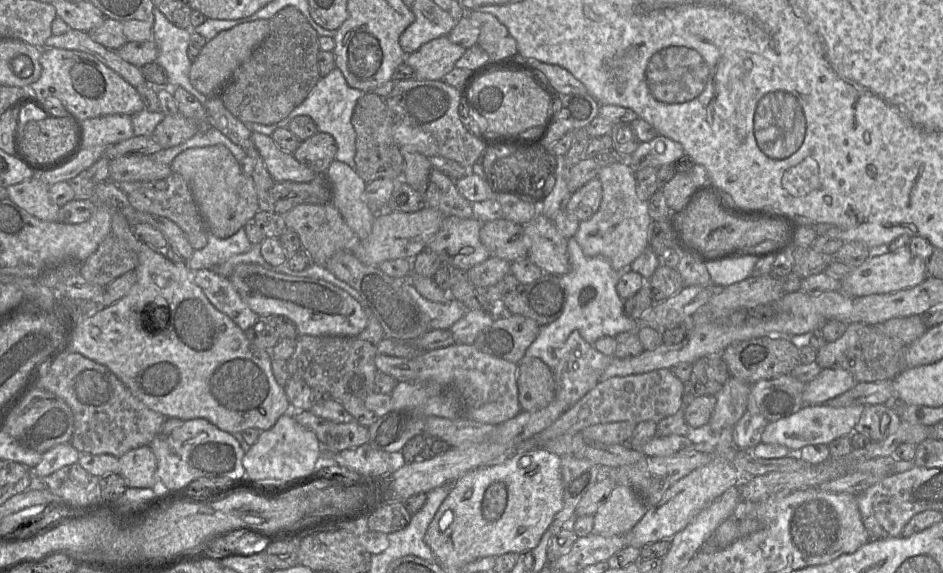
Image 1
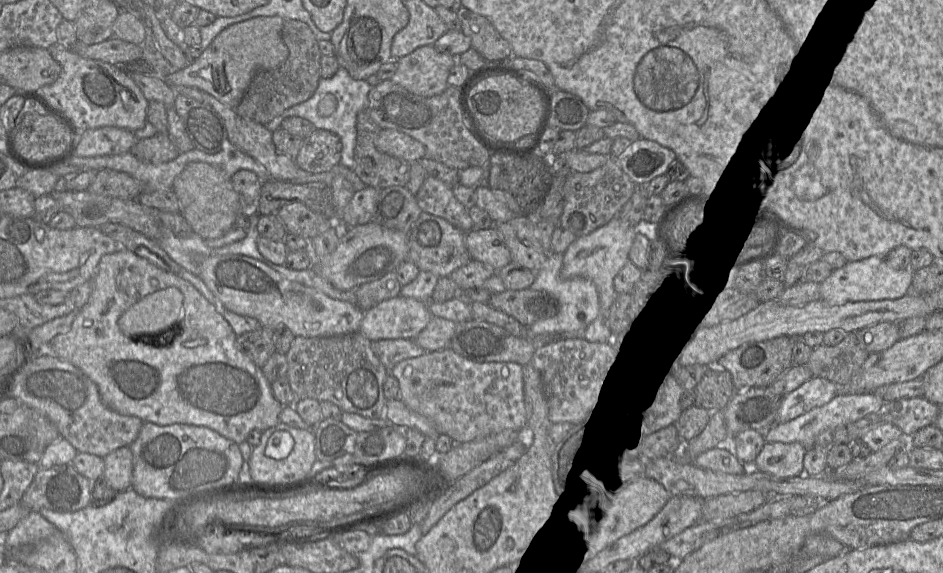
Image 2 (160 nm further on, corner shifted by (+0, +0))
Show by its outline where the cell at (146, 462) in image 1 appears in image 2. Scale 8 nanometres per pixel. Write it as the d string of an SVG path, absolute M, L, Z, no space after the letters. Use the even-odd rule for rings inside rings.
M129 446L120 447L104 457L103 479L116 491L132 487L133 454Z

